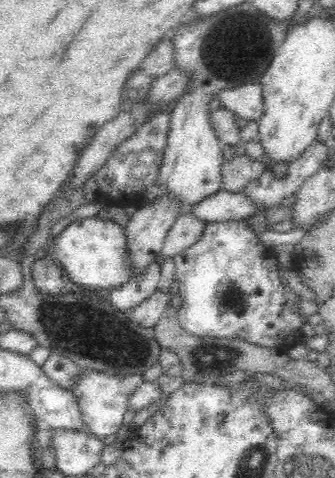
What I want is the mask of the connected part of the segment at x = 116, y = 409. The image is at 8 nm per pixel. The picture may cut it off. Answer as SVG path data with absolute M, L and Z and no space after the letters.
M98 371L84 374L72 390L72 393L76 395L84 428L101 440L110 434L118 435L123 416L128 410L128 398L142 380L142 375L133 371L132 374L128 374L124 378Z

